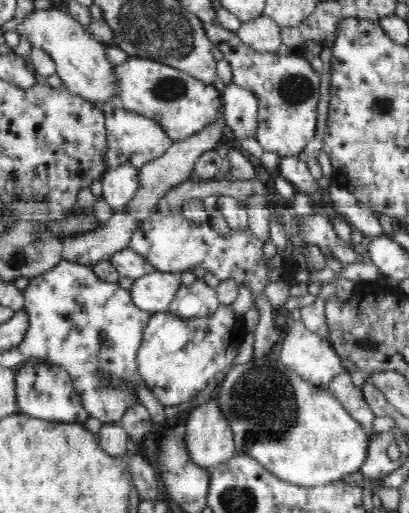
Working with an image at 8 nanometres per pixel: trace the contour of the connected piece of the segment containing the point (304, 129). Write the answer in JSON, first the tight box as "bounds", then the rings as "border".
{"bounds":[204,21,320,156],"border":[[[212,21],[206,23],[204,30],[210,41],[218,48],[223,57],[231,65],[233,73],[232,83],[238,87],[250,90],[257,98],[258,108],[258,127],[257,140],[265,151],[276,152],[279,156],[298,156],[304,151],[304,147],[312,141],[316,133],[316,123],[318,123],[318,101],[320,101],[320,77],[307,59],[298,57],[290,53],[279,55],[278,52],[258,53],[251,47],[244,45],[241,39],[233,32],[221,26],[220,22]]]}

